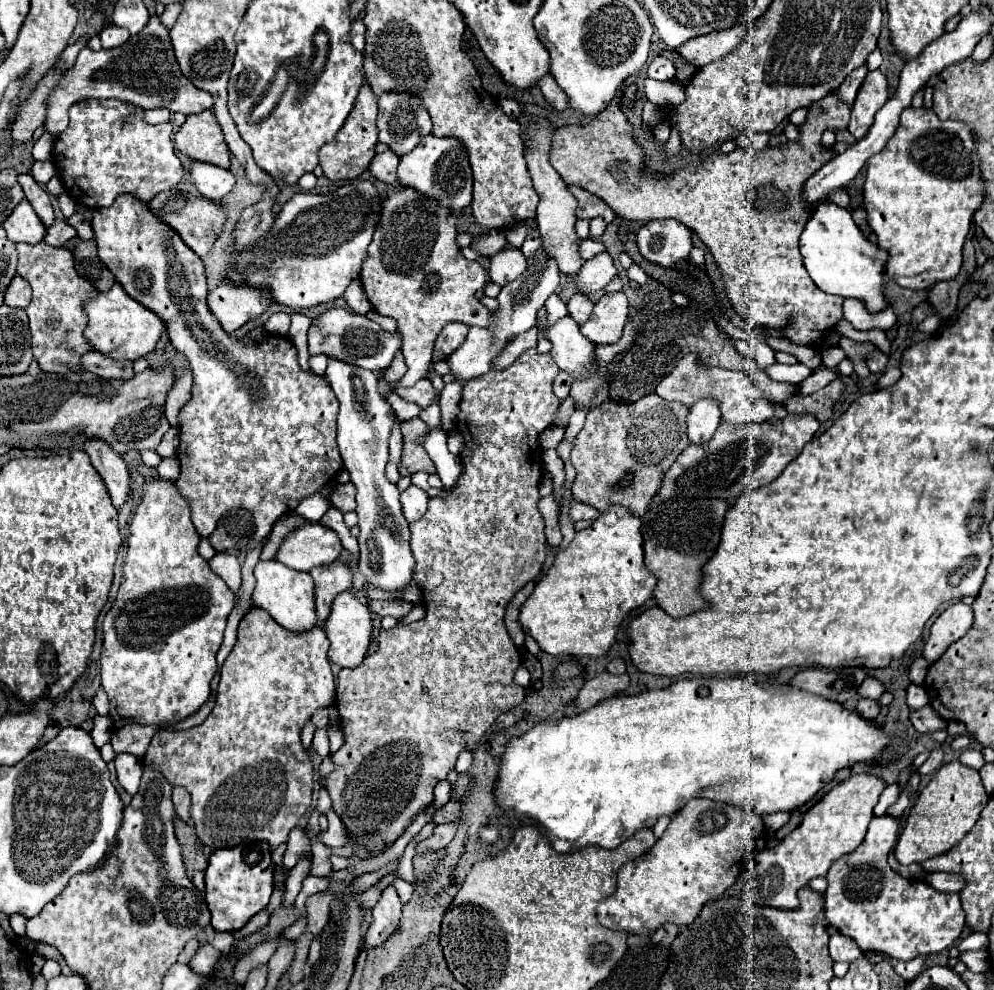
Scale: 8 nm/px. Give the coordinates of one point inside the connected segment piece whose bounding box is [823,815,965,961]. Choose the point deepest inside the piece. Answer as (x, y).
(866, 900)

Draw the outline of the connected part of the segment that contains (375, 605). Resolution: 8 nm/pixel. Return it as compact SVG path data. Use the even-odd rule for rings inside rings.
M369 601L367 607L371 609L371 613L375 615L393 615L393 617L401 617L401 615L407 615L411 609L413 609L413 603L407 603L403 601L403 605L395 605L391 601Z

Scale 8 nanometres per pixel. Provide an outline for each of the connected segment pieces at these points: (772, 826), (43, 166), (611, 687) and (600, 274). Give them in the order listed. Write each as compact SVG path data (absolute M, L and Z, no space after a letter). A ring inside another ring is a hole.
M771 813L771 815L763 815L763 823L769 831L777 831L779 827L783 827L789 821L789 813Z
M35 161L33 163L33 169L31 169L31 175L33 179L39 183L39 185L45 185L53 175L55 175L55 167L51 161Z
M601 673L589 681L585 681L583 689L577 695L579 709L585 711L599 703L603 697L611 697L615 691L625 691L629 687L629 677L627 675L611 675L611 673Z
M599 253L593 259L585 261L579 273L575 275L573 283L579 293L597 293L601 291L613 277L617 275L617 269L613 265L613 259L609 253Z

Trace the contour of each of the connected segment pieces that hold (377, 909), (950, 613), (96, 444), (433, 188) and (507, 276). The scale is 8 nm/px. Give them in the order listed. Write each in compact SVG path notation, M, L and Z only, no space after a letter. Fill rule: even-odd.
M385 887L377 905L373 907L373 921L365 933L363 939L363 949L371 949L381 945L397 927L399 917L401 917L401 899L395 891L395 887Z
M955 603L951 607L947 607L931 625L931 637L923 649L923 657L933 663L935 659L939 659L941 653L945 653L945 649L961 639L969 627L973 623L973 609L963 605L963 603Z
M87 439L85 441L85 453L91 457L91 465L101 473L113 505L119 509L129 493L129 469L123 457L113 451L107 441L99 439Z
M433 135L423 137L423 141L415 147L411 155L401 157L397 169L397 183L401 187L415 189L419 195L435 199L441 207L447 207L453 213L469 207L471 203L471 187L473 187L471 167L467 155L463 153L463 147L451 139L439 139Z
M503 249L491 257L489 277L493 283L507 285L507 281L517 279L527 269L527 259L519 249Z

